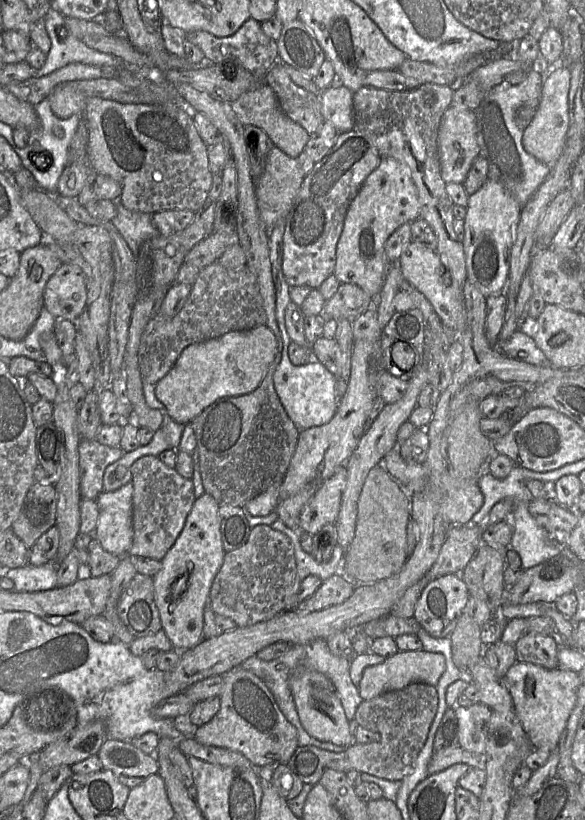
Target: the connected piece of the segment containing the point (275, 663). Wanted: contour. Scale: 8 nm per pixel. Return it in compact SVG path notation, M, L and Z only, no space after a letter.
M316 639L306 644L292 645L292 647L286 653L270 661L264 661L256 656L252 656L240 665L240 667L252 672L254 675L256 675L266 683L271 693L273 694L274 699L279 706L279 709L286 717L286 719L296 728L298 733L299 746L311 745L334 753L342 753L347 749L347 747L337 746L329 742L322 742L309 735L309 733L304 729L303 725L300 722L292 692L290 690L289 678L291 677L293 672L301 669L315 670L327 676L335 685L342 706L344 708L345 715L347 719L351 721L355 719L356 710L364 700L359 694L358 687L351 680L350 666L351 660L337 657L331 653L328 647L328 643L325 639Z

